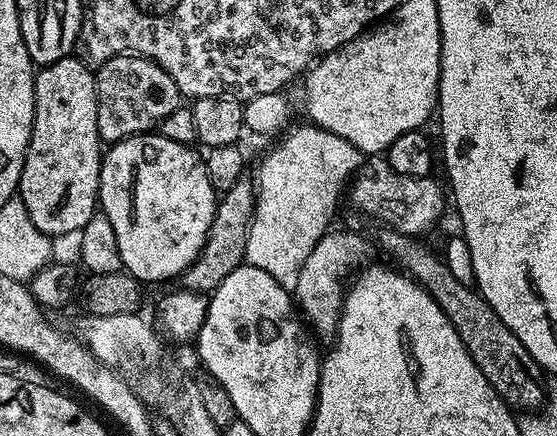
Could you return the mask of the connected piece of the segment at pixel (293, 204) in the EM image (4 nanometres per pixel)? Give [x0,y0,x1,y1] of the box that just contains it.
[244,122,366,289]

